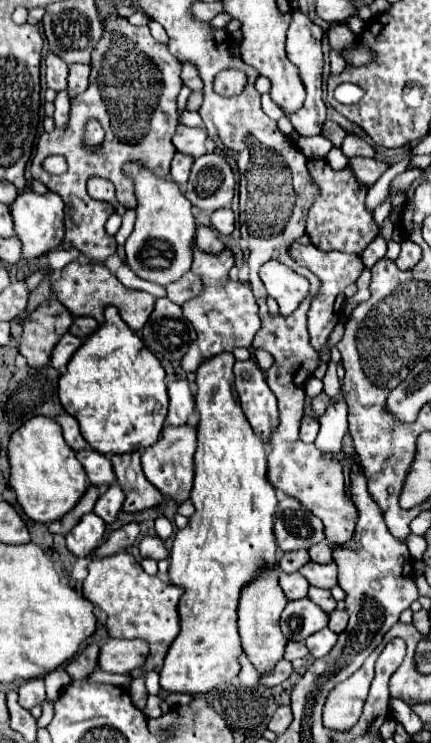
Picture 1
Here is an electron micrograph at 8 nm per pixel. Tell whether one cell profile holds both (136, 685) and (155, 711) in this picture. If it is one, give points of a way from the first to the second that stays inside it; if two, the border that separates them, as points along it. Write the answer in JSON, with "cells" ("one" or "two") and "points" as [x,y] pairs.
{"cells":"two","points":[[143,711],[145,710],[147,704],[148,694]]}

